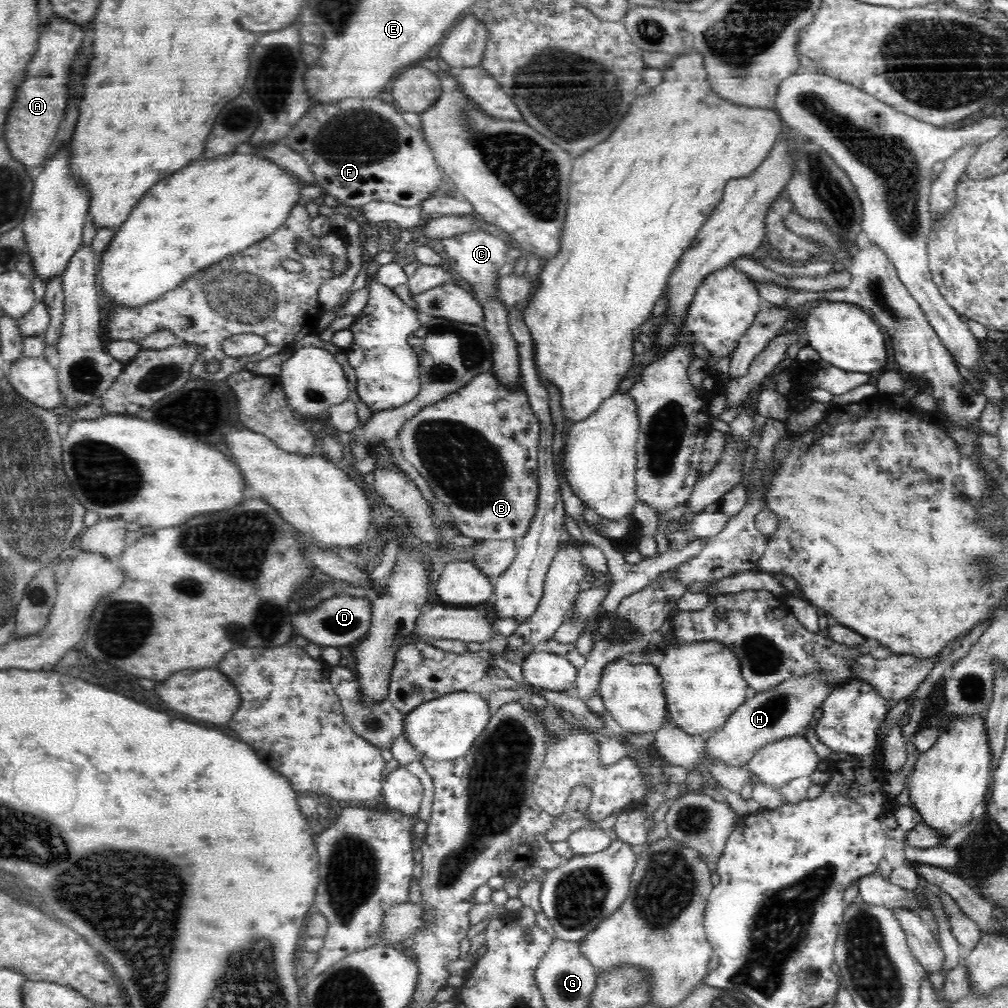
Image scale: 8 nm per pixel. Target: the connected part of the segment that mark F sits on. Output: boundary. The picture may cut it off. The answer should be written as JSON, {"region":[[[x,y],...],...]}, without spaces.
{"region":[[[342,98],[342,100],[338,100],[338,102],[312,105],[307,113],[290,128],[290,134],[286,134],[286,138],[282,140],[282,144],[298,152],[301,158],[304,158],[304,161],[310,165],[310,169],[312,169],[312,173],[314,173],[314,184],[325,194],[335,196],[338,202],[343,205],[364,206],[374,201],[386,201],[405,206],[406,208],[412,208],[412,206],[416,206],[416,204],[420,204],[420,202],[430,198],[432,194],[440,188],[440,184],[442,184],[442,170],[435,161],[434,154],[430,147],[428,147],[420,131],[421,129],[408,125],[404,119],[402,119],[401,113],[397,112],[394,107],[388,105],[385,101],[382,102],[382,100],[378,100],[378,98],[346,98],[346,100]]]}

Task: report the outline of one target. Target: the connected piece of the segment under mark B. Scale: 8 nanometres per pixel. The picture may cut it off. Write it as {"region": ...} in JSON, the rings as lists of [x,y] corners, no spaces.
{"region":[[[489,371],[484,372],[484,374],[478,374],[476,378],[472,378],[466,386],[462,386],[460,390],[454,391],[448,398],[443,398],[433,405],[425,406],[418,414],[415,414],[403,424],[396,438],[399,441],[401,451],[404,453],[406,460],[426,479],[426,482],[428,482],[428,485],[430,485],[438,500],[442,500],[448,510],[450,510],[455,525],[455,532],[468,536],[468,538],[474,538],[475,541],[485,542],[486,540],[514,540],[516,537],[522,537],[530,530],[530,524],[532,524],[538,510],[539,484],[537,458],[540,432],[540,422],[538,422],[537,415],[531,409],[529,398],[524,389],[520,386],[516,386],[516,388],[502,386],[497,381],[496,375],[491,374]]]}

